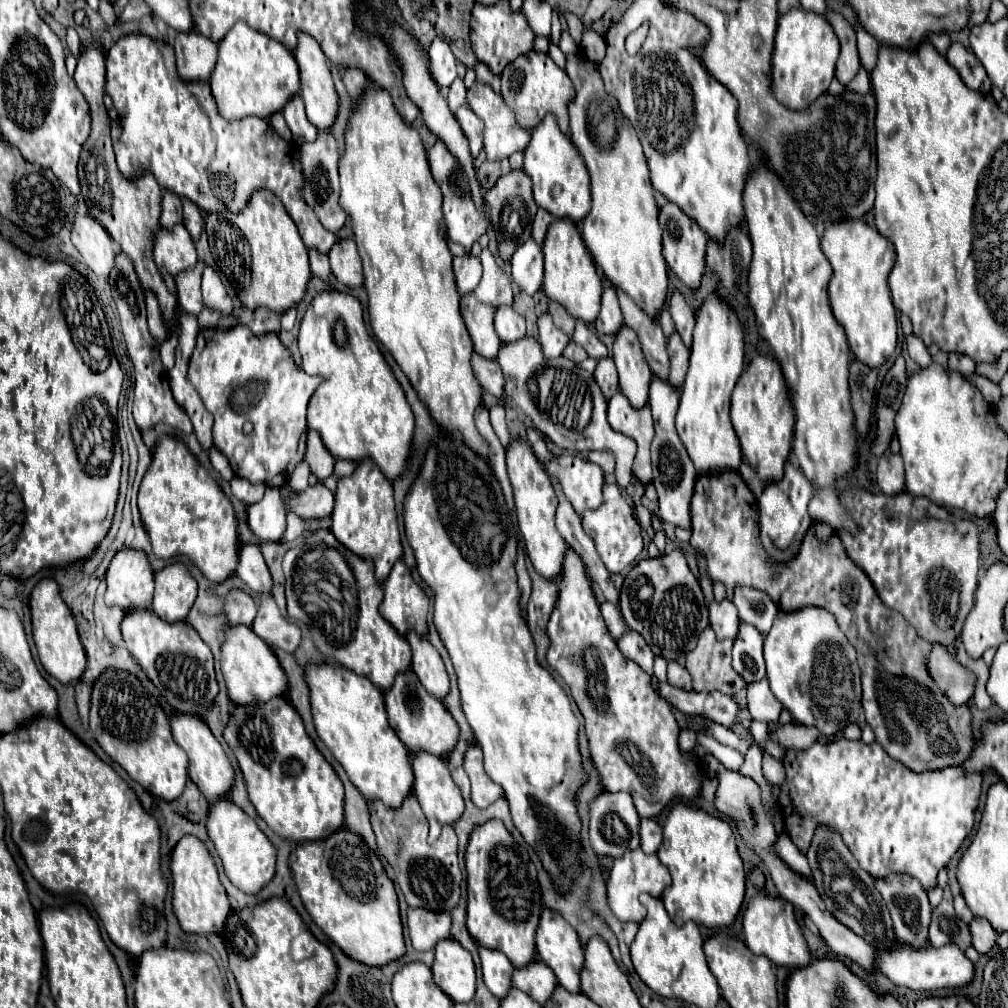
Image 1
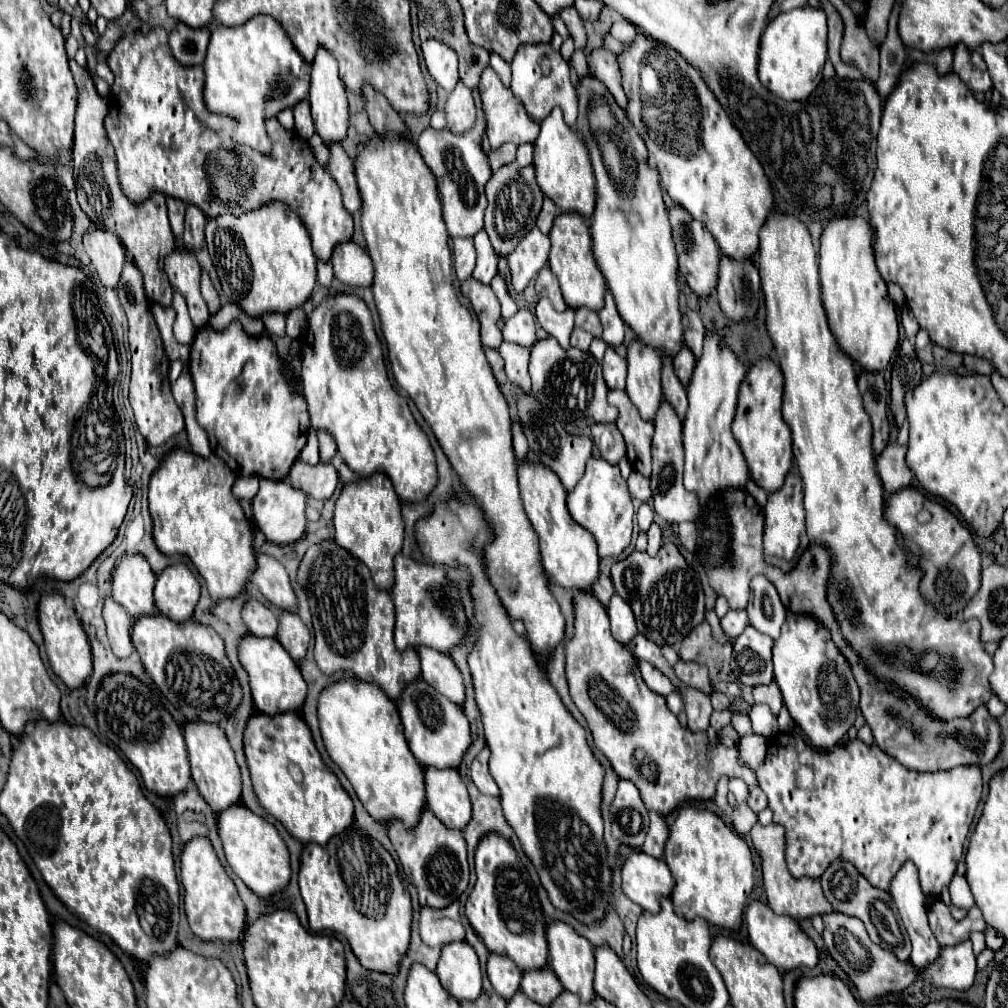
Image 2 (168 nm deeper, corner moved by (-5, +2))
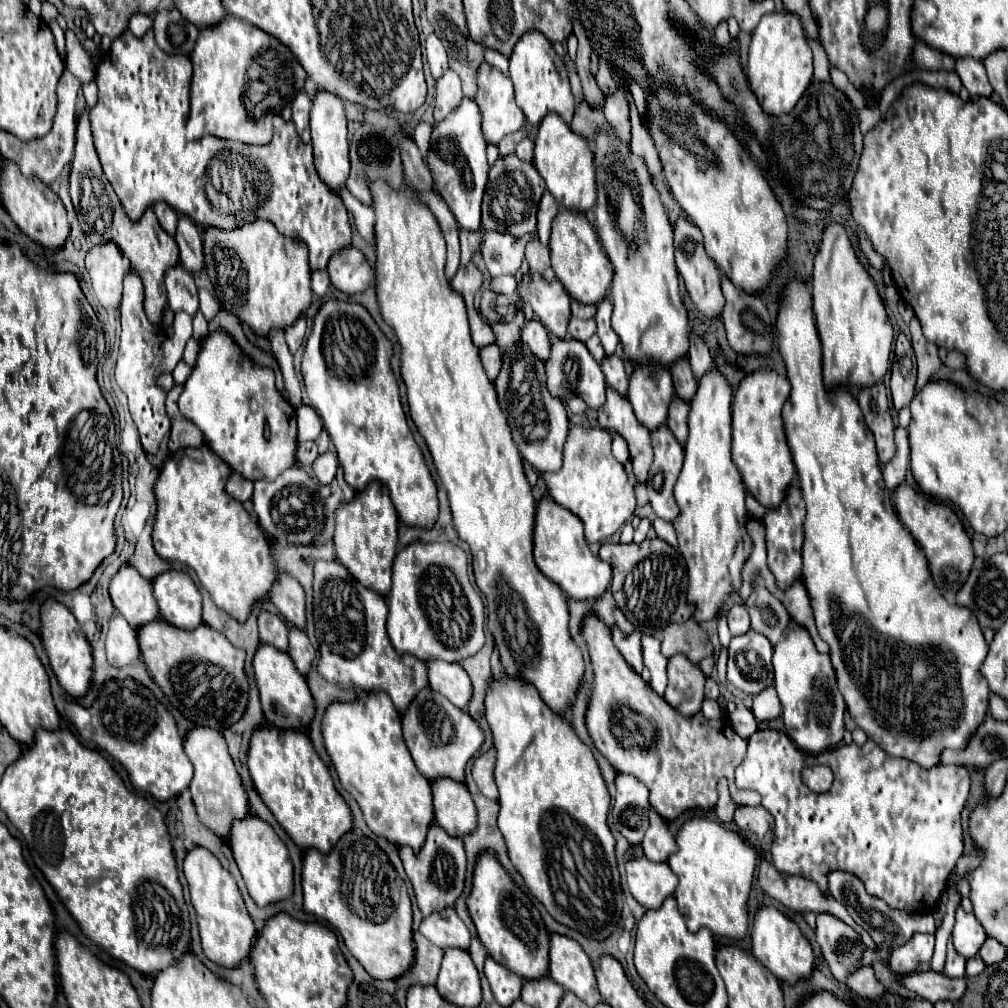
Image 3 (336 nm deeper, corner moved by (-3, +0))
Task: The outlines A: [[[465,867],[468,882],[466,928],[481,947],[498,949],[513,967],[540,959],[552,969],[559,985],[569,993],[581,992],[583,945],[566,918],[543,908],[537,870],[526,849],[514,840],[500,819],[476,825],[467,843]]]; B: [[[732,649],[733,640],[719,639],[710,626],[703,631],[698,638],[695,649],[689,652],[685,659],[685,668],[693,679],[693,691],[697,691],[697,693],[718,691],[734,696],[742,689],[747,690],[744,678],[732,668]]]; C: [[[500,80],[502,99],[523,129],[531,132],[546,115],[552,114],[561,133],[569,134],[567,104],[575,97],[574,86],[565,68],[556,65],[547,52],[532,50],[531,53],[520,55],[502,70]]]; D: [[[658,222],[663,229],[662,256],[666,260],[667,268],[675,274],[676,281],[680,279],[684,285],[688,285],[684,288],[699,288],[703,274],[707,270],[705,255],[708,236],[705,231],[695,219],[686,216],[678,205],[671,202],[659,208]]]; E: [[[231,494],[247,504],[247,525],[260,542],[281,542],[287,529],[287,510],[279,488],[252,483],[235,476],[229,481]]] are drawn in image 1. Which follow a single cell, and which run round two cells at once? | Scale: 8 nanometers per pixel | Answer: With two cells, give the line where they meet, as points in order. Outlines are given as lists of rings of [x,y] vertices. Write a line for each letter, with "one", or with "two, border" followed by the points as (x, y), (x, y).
A: two, border (543, 908), (534, 932), (536, 957)
B: one
C: one
D: one
E: two, border (267, 488), (259, 500), (247, 506)

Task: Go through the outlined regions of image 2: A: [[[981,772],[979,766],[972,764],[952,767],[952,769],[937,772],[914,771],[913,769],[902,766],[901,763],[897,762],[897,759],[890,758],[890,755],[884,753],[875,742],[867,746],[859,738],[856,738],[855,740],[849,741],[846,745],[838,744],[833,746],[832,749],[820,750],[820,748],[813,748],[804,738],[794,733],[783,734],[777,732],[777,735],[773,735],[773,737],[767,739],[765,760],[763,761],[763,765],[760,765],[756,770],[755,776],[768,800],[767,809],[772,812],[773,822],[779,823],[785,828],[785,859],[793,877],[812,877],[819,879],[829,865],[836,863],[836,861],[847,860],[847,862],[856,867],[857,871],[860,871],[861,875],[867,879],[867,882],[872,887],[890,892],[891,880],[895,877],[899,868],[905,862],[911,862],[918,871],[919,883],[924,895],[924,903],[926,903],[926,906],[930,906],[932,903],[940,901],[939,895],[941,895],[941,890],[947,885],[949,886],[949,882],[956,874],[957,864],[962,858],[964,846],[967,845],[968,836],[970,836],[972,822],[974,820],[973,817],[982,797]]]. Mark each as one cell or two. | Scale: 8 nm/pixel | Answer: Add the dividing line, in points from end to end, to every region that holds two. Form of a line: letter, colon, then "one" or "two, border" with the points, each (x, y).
A: one

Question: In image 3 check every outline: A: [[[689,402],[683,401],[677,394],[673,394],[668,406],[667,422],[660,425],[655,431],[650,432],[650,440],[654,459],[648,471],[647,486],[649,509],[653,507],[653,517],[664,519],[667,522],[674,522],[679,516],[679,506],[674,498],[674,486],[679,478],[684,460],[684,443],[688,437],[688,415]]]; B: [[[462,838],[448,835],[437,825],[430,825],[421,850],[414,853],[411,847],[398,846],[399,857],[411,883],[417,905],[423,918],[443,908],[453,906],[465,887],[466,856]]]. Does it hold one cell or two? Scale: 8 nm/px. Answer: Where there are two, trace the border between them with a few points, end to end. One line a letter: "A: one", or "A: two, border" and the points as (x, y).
A: two, border (666, 423), (672, 434), (683, 446)
B: one

